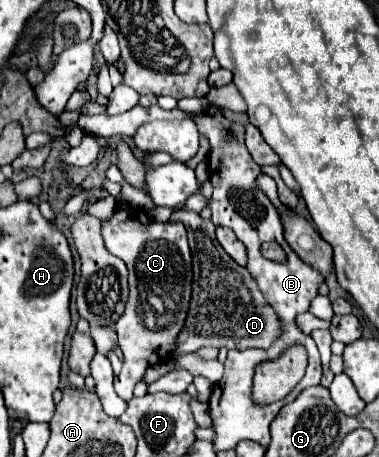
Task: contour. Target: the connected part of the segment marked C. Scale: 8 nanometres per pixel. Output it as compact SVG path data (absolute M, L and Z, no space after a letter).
M132 206L116 208L112 218L102 220L102 238L108 252L124 260L128 266L128 304L114 328L124 354L122 372L116 380L116 392L120 398L130 400L132 390L144 376L146 368L170 360L176 336L184 328L192 296L192 254L184 224L156 222L148 216L148 212Z

